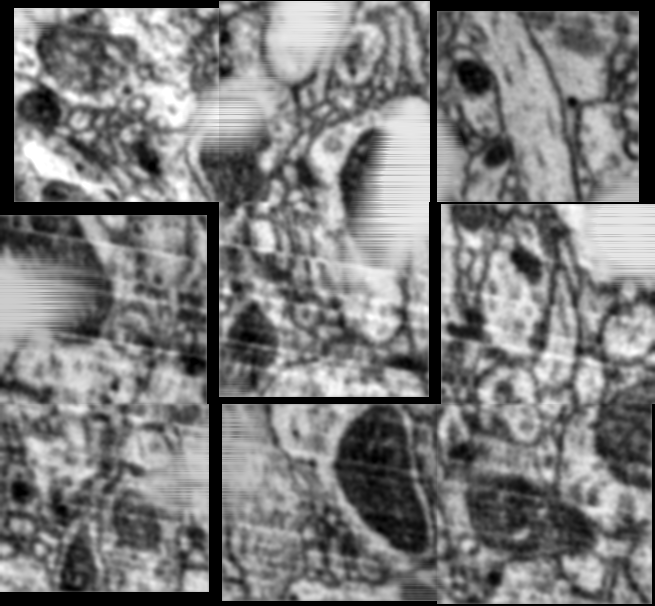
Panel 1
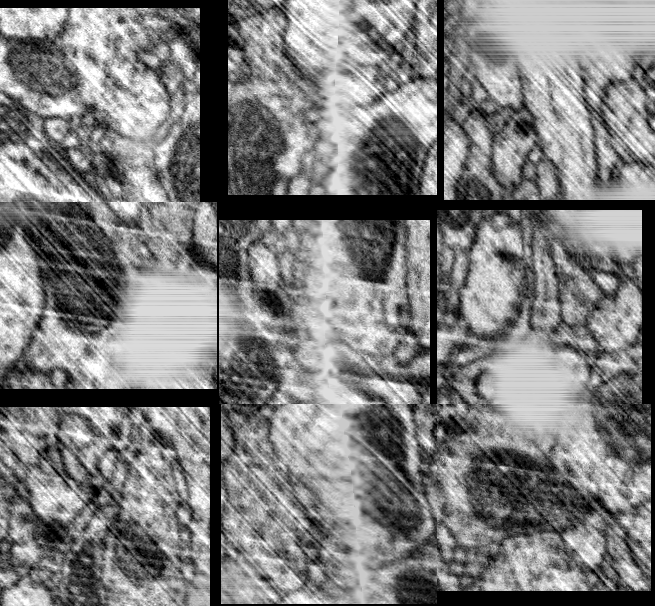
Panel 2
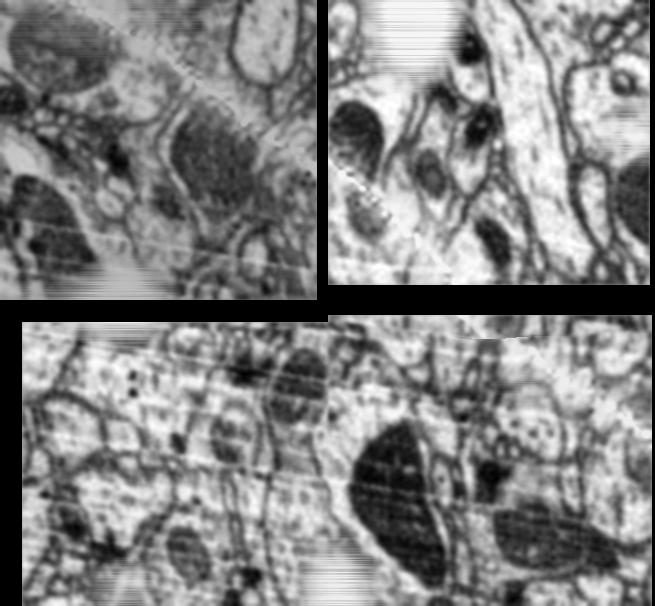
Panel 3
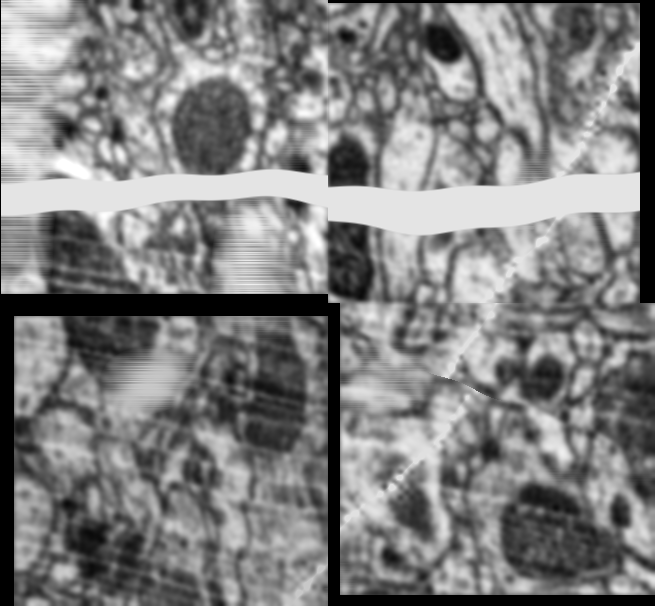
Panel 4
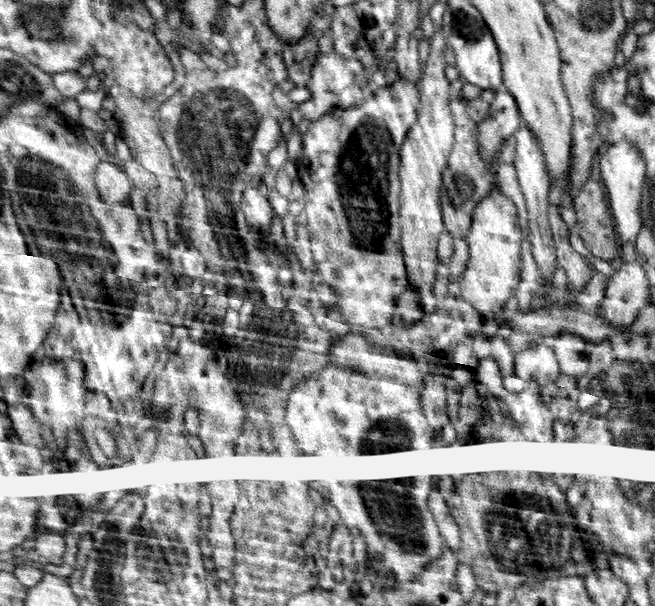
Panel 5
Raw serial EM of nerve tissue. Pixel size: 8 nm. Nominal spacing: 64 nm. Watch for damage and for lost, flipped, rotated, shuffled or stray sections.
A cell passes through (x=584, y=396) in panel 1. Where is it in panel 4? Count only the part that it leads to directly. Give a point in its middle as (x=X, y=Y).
(x=587, y=336)

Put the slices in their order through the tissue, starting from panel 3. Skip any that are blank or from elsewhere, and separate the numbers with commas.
3, 1, 2, 5, 4

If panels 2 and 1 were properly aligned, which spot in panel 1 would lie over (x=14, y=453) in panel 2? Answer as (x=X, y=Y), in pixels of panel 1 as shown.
(x=13, y=426)

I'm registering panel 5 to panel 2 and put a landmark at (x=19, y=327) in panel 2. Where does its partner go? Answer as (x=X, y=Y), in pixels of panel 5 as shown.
(x=34, y=314)

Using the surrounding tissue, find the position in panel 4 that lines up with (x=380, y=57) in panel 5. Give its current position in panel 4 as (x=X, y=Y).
(x=358, y=73)

